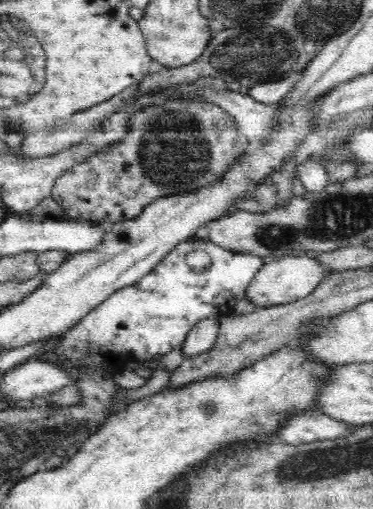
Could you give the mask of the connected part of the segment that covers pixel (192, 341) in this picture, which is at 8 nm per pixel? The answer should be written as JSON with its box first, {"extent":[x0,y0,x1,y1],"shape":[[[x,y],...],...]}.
{"extent":[182,319,220,358],"shape":[[[204,319],[197,326],[191,328],[182,344],[185,358],[194,358],[209,352],[215,346],[220,324],[218,319]]]}

